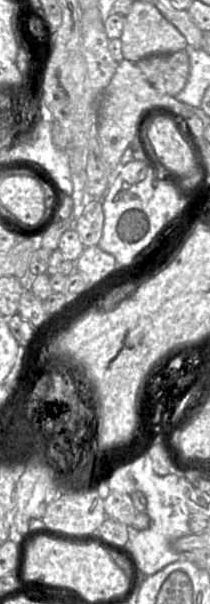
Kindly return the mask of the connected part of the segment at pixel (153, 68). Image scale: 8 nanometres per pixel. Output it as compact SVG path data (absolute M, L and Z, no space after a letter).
M188 49L148 56L136 63L147 81L158 91L176 96L185 87L190 71Z

